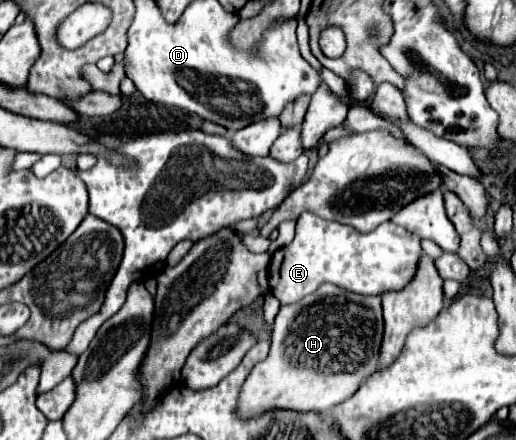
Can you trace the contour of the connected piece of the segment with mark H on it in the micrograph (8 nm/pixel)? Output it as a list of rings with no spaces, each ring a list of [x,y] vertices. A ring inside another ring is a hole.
[[[321,284],[319,292],[297,304],[281,306],[273,324],[269,356],[255,364],[241,388],[241,414],[251,418],[269,408],[327,412],[351,398],[377,370],[381,338],[379,296],[361,296],[333,284]]]

